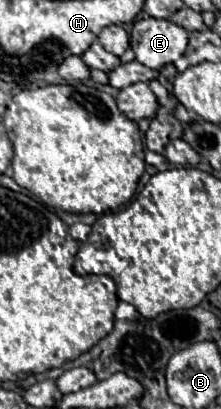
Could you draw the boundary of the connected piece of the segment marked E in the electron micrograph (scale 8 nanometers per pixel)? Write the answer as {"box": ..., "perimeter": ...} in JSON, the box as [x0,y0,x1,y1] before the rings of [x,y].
{"box":[131,18,189,68],"perimeter":[[[139,18],[131,30],[135,60],[147,68],[163,68],[175,62],[187,48],[189,32],[171,20]]]}

